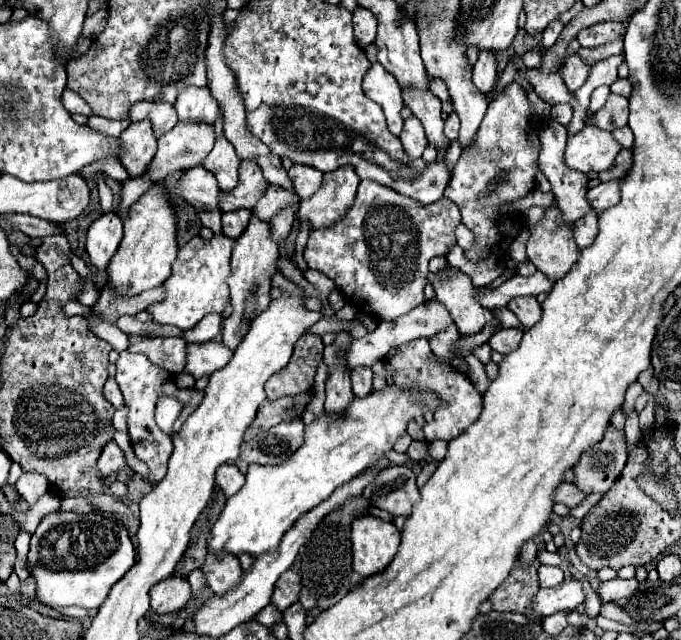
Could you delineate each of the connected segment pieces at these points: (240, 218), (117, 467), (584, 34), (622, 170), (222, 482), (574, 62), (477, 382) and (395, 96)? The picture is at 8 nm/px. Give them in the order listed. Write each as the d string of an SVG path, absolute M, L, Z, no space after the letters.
M248 209L222 213L222 231L224 231L224 235L230 237L230 239L238 239L238 235L242 235L244 229L248 227L250 215L252 215L252 211L248 211Z
M108 441L98 459L98 471L104 477L110 477L110 475L116 475L118 471L122 471L124 467L126 467L126 459L124 459L122 449L116 445L116 441Z
M604 21L604 23L596 23L596 25L582 29L578 33L578 41L582 47L598 47L598 45L620 39L624 33L626 33L626 23Z
M622 149L618 155L616 155L616 161L614 161L614 167L610 171L604 171L600 173L600 181L612 181L612 179L622 179L622 175L626 175L626 171L630 169L632 165L632 151L630 149Z
M220 465L216 471L216 485L224 491L226 497L232 497L244 485L244 475L236 465Z
M578 55L566 57L564 67L560 69L560 75L562 75L562 79L564 79L570 93L578 91L584 85L588 73L590 73L590 67L582 59L578 59Z
M473 354L467 355L464 360L468 363L469 378L474 387L483 394L491 383L491 380L486 375L484 365Z
M374 63L368 69L362 87L364 93L384 109L388 129L392 131L392 135L400 135L404 125L404 119L400 117L400 109L404 107L404 101L402 101L402 87L398 87L394 75L390 75L380 63Z

